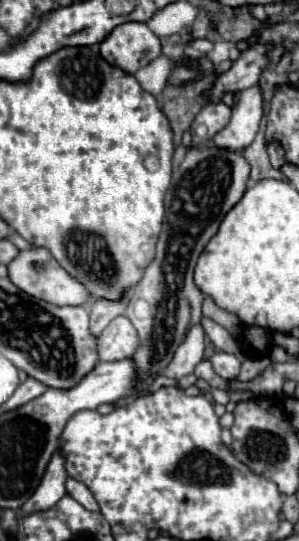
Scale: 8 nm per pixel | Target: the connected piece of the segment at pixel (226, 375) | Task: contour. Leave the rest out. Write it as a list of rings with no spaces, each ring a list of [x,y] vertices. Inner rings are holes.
[[[218,351],[210,357],[210,363],[214,367],[214,371],[222,377],[222,379],[234,379],[240,373],[240,361],[236,355],[232,353],[224,353]]]

